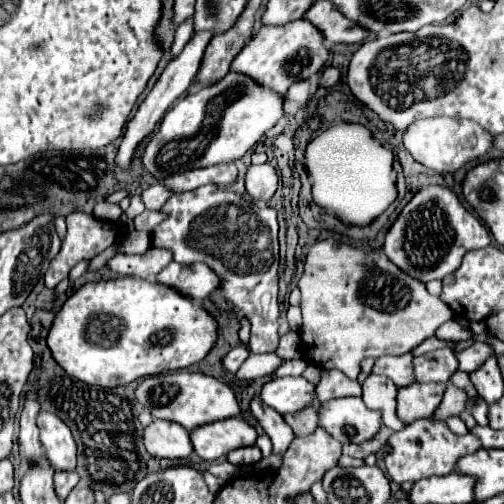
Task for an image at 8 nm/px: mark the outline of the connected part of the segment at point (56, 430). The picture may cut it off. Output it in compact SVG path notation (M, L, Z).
M41 412L37 426L41 430L41 444L49 462L57 470L75 470L77 444L69 432L69 426L63 420L57 420L53 412Z

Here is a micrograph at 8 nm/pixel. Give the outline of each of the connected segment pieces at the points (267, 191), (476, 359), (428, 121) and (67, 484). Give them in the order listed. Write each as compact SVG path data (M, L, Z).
M271 164L249 166L245 174L245 188L253 198L269 200L277 190L277 172Z
M475 342L473 346L465 348L463 352L457 354L459 358L459 370L463 372L473 372L477 370L489 356L495 356L495 350L487 342Z
M423 118L415 120L403 134L403 144L411 152L411 156L437 172L453 172L465 166L469 160L483 156L491 148L493 136L489 132L481 132L481 128L473 120L457 120L457 118Z
M55 472L55 492L61 498L61 502L77 486L77 482L79 482L77 472Z

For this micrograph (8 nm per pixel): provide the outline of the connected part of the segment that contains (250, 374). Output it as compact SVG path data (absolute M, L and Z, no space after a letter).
M273 352L273 354L251 354L245 364L241 366L241 370L237 372L237 378L245 378L245 380L255 380L255 378L271 378L271 374L281 366L281 358Z

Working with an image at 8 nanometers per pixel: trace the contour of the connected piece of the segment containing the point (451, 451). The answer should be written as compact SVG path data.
M417 420L407 424L401 432L395 432L389 438L389 446L391 446L391 454L385 456L387 472L391 480L403 484L407 480L417 482L421 478L445 476L455 472L457 468L453 468L453 464L457 464L461 456L467 456L469 452L477 452L477 448L481 448L481 440L477 440L477 436L473 434L465 434L465 436L453 434L445 422Z

